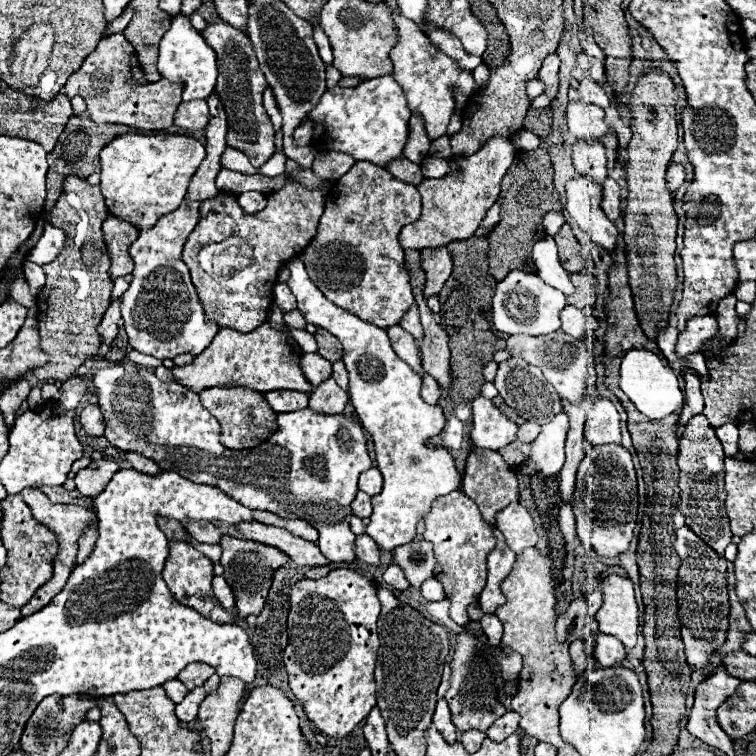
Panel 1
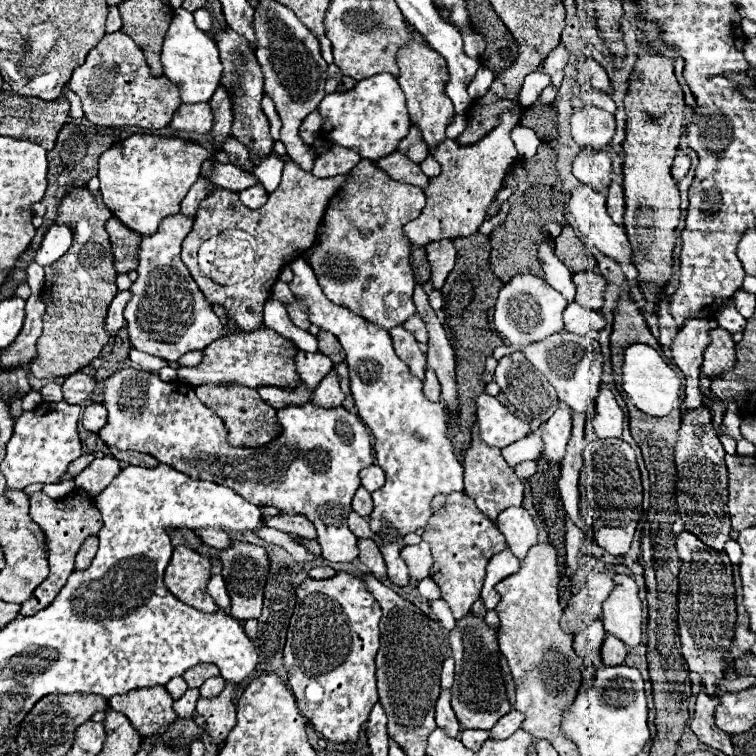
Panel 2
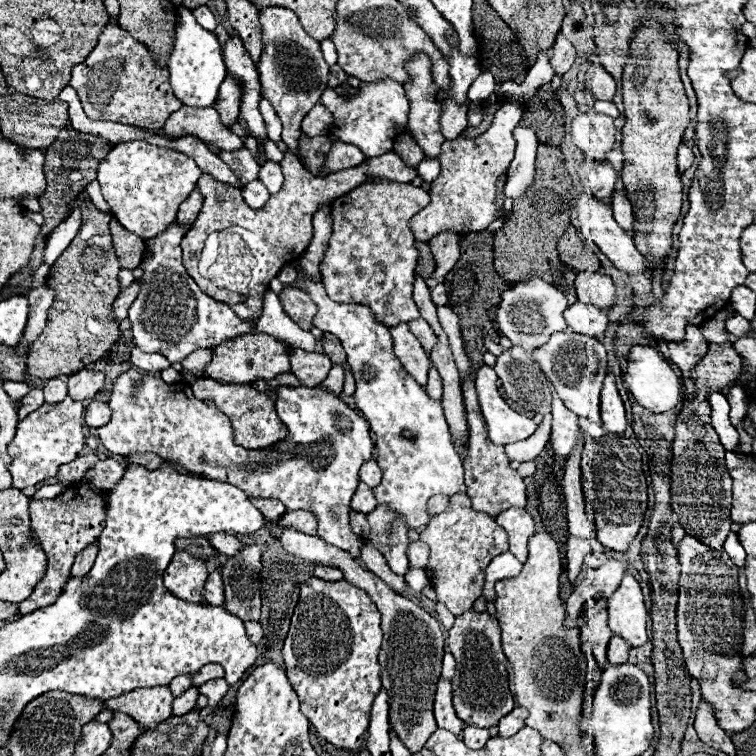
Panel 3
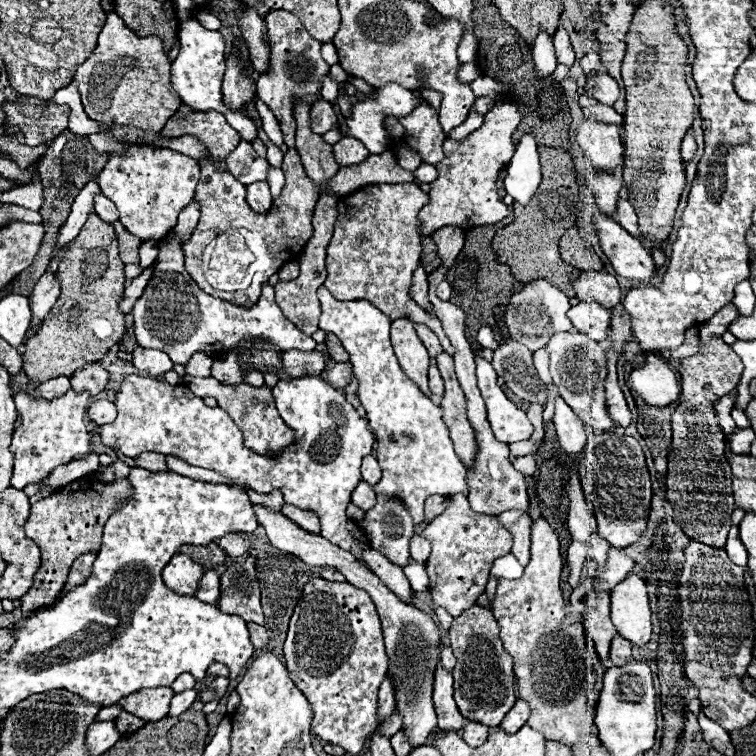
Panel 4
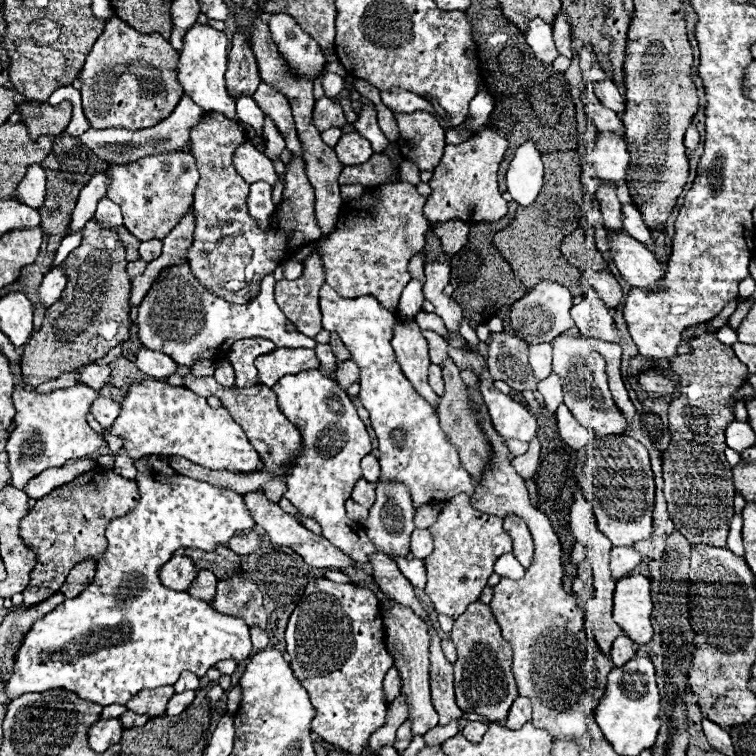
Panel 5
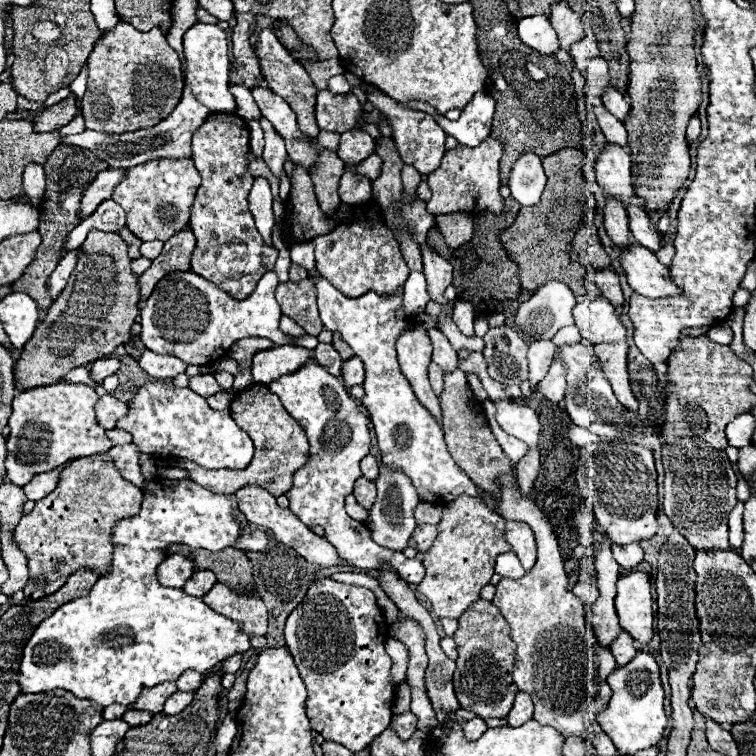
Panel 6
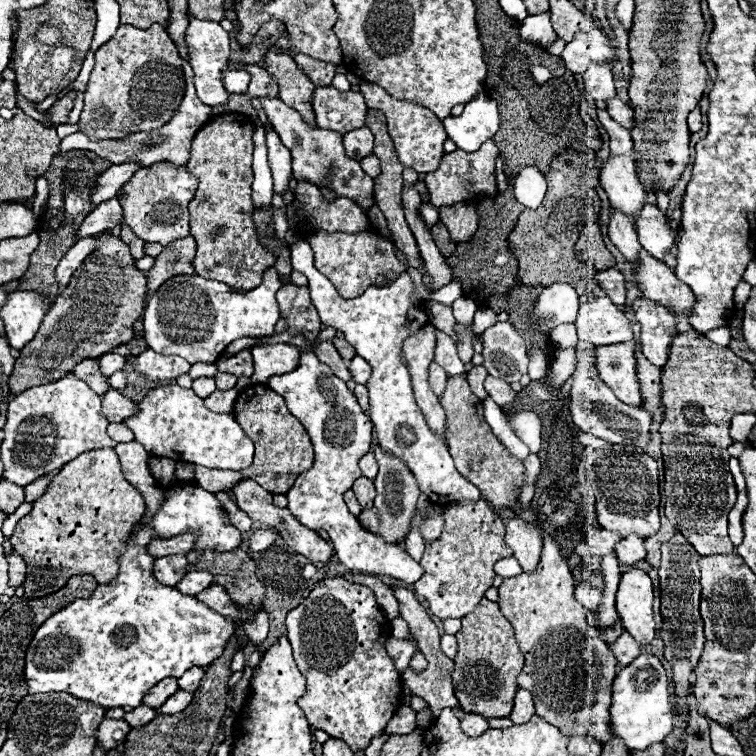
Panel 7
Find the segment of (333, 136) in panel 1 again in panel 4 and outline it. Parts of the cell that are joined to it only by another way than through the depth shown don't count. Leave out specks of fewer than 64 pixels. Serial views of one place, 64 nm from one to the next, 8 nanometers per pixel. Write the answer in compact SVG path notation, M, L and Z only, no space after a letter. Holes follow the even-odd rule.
M330 76L324 78L324 84L322 84L322 98L328 100L328 102L334 102L339 95L339 84L336 80L332 80ZM390 82L390 84L382 86L382 88L378 88L378 96L376 98L366 98L364 102L358 102L358 104L352 106L352 116L344 120L348 124L348 132L344 136L352 136L352 138L358 138L360 142L364 142L366 148L370 150L370 154L382 154L382 152L386 152L392 146L392 140L388 138L388 132L386 132L386 128L382 124L384 116L392 114L396 118L402 118L402 116L410 114L420 104L422 104L422 98L418 98L410 90Z

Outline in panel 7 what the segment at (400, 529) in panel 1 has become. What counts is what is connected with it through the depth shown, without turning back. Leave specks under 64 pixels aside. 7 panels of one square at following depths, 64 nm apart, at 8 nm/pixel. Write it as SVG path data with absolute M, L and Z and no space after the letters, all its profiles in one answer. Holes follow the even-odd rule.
M302 240L291 244L289 248L292 269L306 276L312 304L316 306L322 324L340 330L346 342L356 348L356 354L368 360L368 364L372 366L372 376L366 386L370 394L370 418L378 434L378 444L386 452L402 456L402 460L414 472L420 490L430 496L432 502L450 504L458 500L480 500L480 490L468 480L464 480L464 476L456 470L448 448L428 428L424 414L414 400L412 378L402 358L402 344L408 336L428 324L428 312L426 304L414 304L410 298L416 292L410 274L402 272L388 284L370 286L362 296L354 298L352 302L342 302L330 280L316 270L314 252L308 242Z

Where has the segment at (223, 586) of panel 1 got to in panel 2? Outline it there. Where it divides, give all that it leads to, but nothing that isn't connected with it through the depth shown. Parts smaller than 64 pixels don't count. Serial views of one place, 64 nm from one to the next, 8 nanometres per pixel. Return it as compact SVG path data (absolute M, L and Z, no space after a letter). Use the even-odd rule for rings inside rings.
M220 574L210 578L208 594L214 598L214 602L220 604L220 608L228 608L230 606L230 598L228 598L228 592L226 592L226 586L224 586L224 580L222 580Z

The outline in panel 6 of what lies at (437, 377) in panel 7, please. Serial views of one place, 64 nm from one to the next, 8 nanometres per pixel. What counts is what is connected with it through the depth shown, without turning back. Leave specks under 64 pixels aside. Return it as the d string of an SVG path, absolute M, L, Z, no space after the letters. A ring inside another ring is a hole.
M434 362L430 364L428 372L430 372L430 384L432 384L434 392L440 396L442 390L444 390L444 372L442 372L442 368L438 368L438 364L434 364Z

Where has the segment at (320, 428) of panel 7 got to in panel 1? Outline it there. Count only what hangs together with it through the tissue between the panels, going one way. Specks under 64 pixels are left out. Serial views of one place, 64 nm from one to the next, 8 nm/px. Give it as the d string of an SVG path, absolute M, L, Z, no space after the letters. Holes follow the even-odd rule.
M120 364L112 368L100 368L94 372L94 386L98 390L98 406L106 420L104 438L124 452L138 452L150 460L154 460L164 470L174 470L188 480L198 484L210 484L238 502L246 504L254 510L268 510L278 514L280 518L290 520L306 520L316 526L320 532L318 548L330 562L352 562L354 556L354 540L356 534L350 532L350 504L358 492L358 476L360 472L372 466L366 448L366 436L362 424L350 420L344 414L318 414L310 408L298 412L278 413L276 423L278 430L264 444L252 450L230 450L220 444L220 424L218 420L200 404L198 394L180 386L178 382L162 382L152 372L132 366Z

